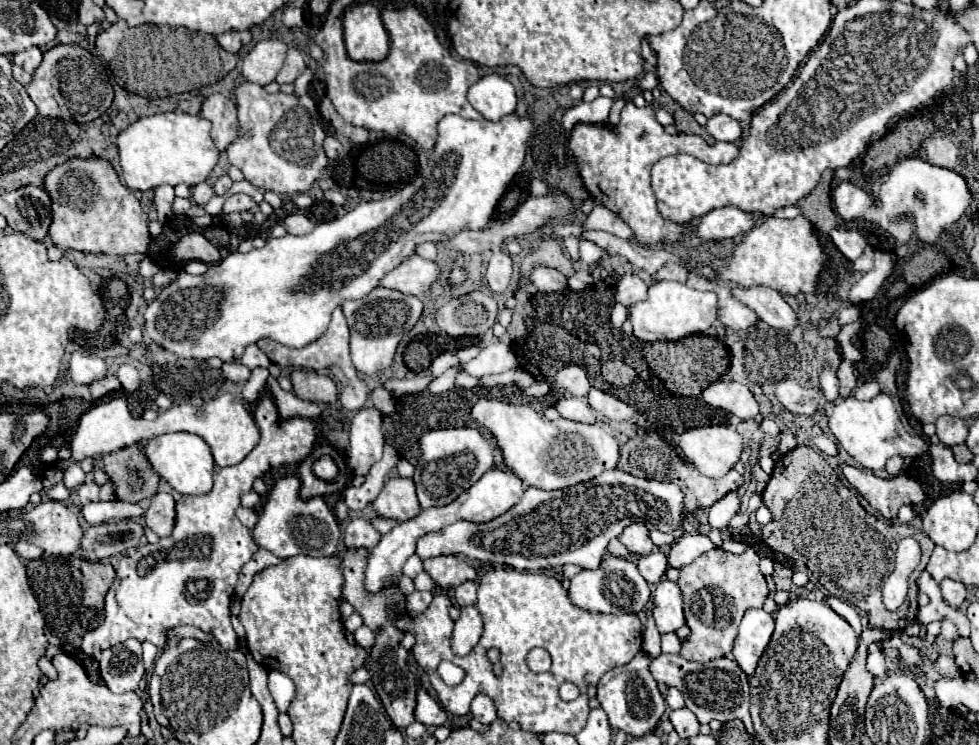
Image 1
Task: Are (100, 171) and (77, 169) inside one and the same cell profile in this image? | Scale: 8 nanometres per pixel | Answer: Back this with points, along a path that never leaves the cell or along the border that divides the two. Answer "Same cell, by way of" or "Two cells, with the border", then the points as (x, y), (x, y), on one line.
Same cell, by way of (89, 167)

